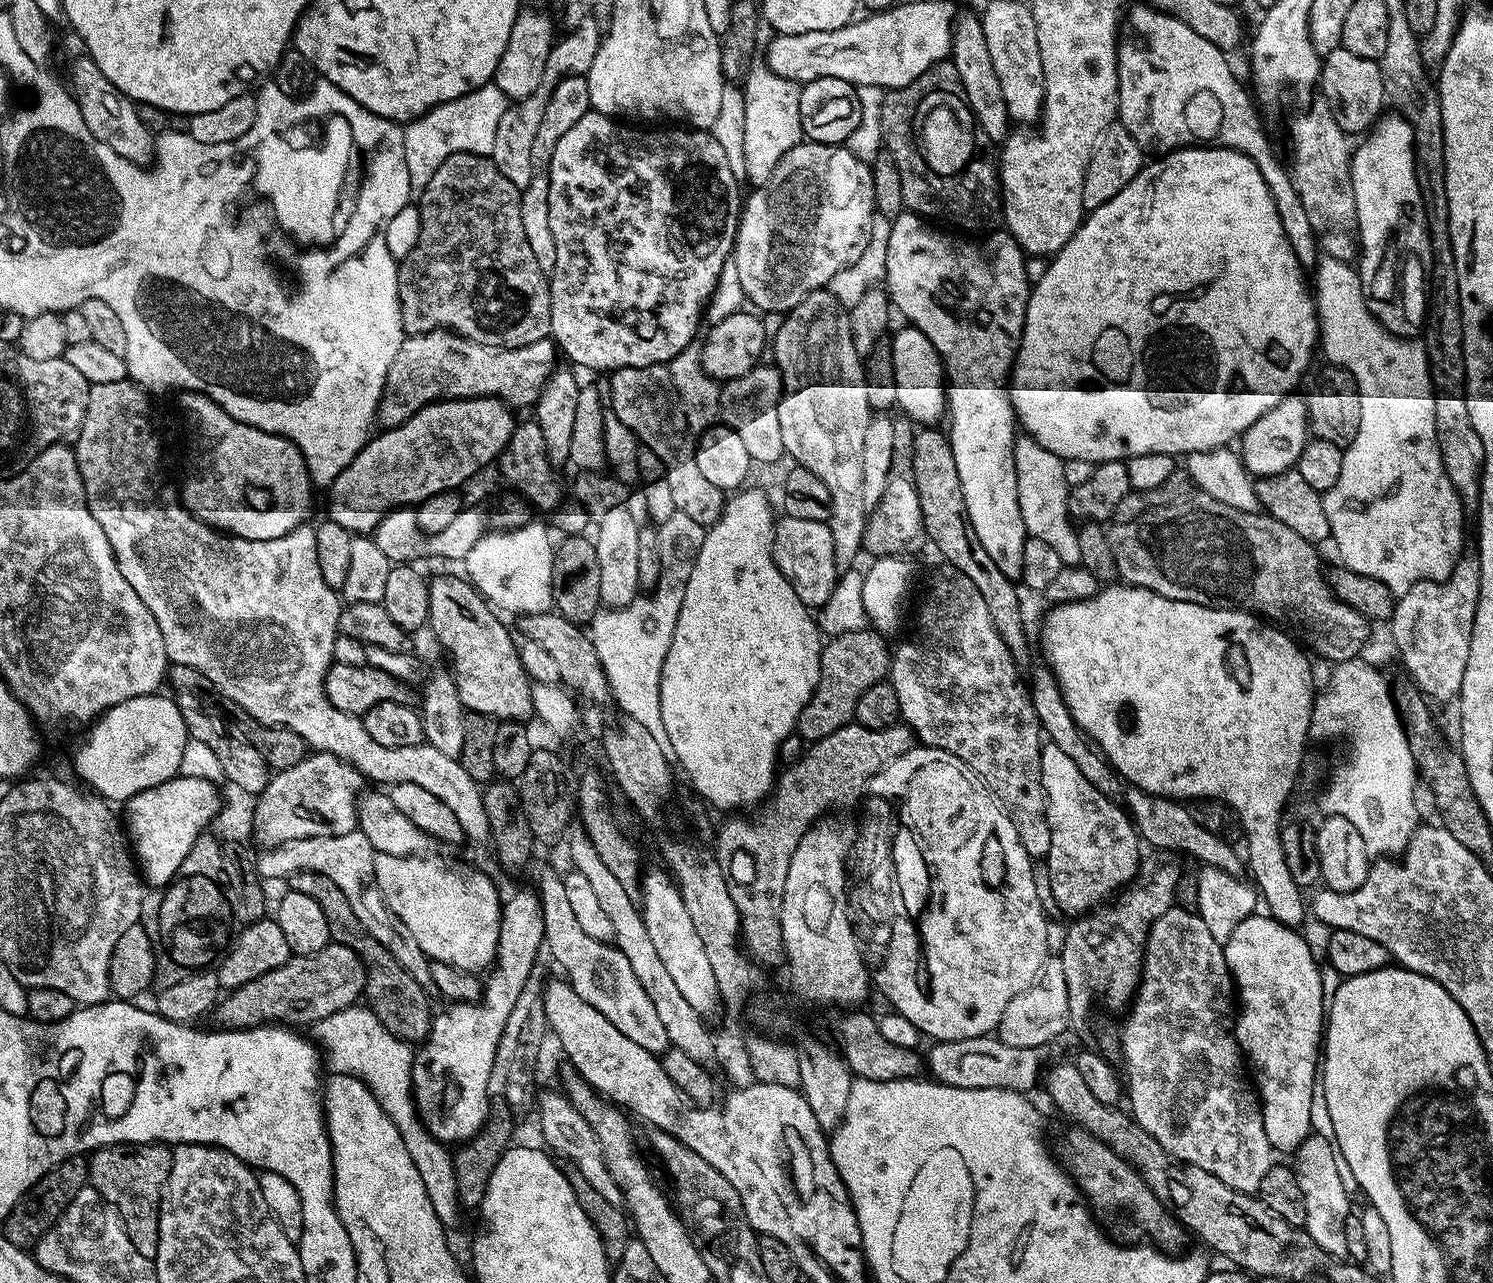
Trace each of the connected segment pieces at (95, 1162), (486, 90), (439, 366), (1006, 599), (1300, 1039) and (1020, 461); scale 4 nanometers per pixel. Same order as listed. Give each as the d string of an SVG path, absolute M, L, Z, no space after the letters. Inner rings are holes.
M106 1144L88 1156L89 1185L106 1203L116 1207L126 1226L126 1234L130 1234L130 1242L134 1242L134 1250L138 1250L142 1258L150 1261L155 1261L158 1250L160 1199L166 1186L166 1178L170 1178L171 1165L172 1148L167 1144Z
M487 84L478 91L469 92L449 103L438 104L422 115L428 120L428 128L424 128L424 136L420 136L420 144L428 144L428 150L436 148L437 163L443 158L454 156L452 146L458 142L466 142L468 146L472 146L472 155L491 155L494 134L507 107L507 97L494 84Z
M447 329L430 331L424 335L405 337L394 362L388 368L385 388L377 409L377 417L387 429L402 425L424 406L440 399L499 398L509 407L535 405L549 376L555 369L558 350L551 339L539 340L529 346L516 348L488 348Z
M921 427L914 438L910 456L912 456L910 474L921 504L925 535L934 542L945 563L954 565L975 584L990 610L992 624L1015 662L1017 672L1021 676L1027 675L1031 671L1032 661L1030 662L1026 632L1022 624L1020 598L1013 586L1015 583L1005 575L996 560L991 558L989 551L983 549L980 536L974 533L947 431L940 429L939 432L936 428Z
M1249 918L1238 922L1238 926L1234 930L1230 930L1230 938L1226 944L1222 944L1222 958L1228 960L1228 973L1230 974L1230 982L1234 985L1234 1015L1236 1017L1236 1041L1238 1042L1238 1054L1244 1058L1244 1070L1250 1074L1250 1083L1254 1094L1260 1101L1260 1109L1262 1110L1262 1127L1264 1132L1270 1138L1270 1142L1274 1145L1277 1153L1294 1154L1300 1149L1300 1144L1306 1142L1306 1138L1310 1135L1309 1125L1309 1101L1310 1093L1308 1088L1317 1087L1318 1084L1318 1034L1324 1031L1324 1001L1326 992L1324 993L1324 980L1320 976L1316 976L1316 964L1312 960L1308 960L1308 948L1304 944L1300 944L1300 940L1294 934L1293 929L1278 926L1277 921L1267 918Z
M1027 434L1017 435L1014 446L1014 466L1016 467L1016 487L1014 494L1018 498L1020 520L1026 522L1026 530L1033 540L1046 542L1058 550L1061 565L1080 564L1078 548L1078 528L1068 513L1068 495L1070 487L1063 473L1064 461L1054 455L1046 446Z

